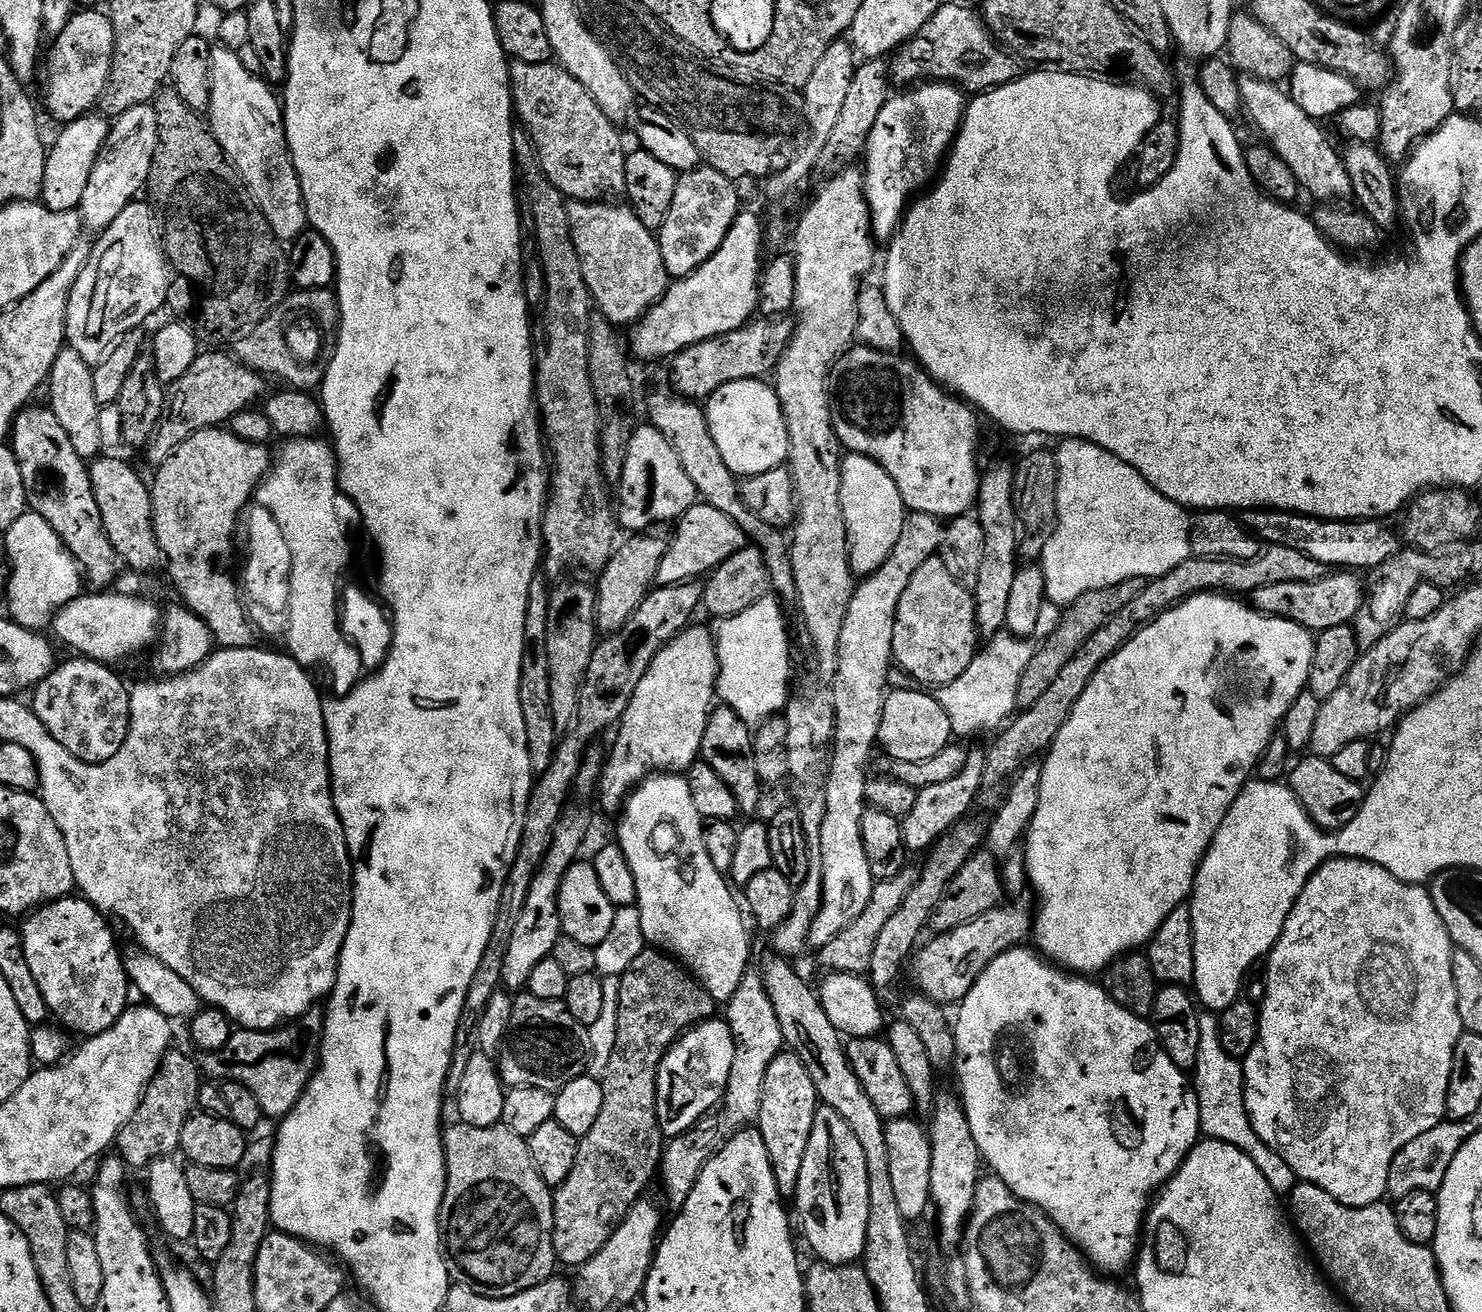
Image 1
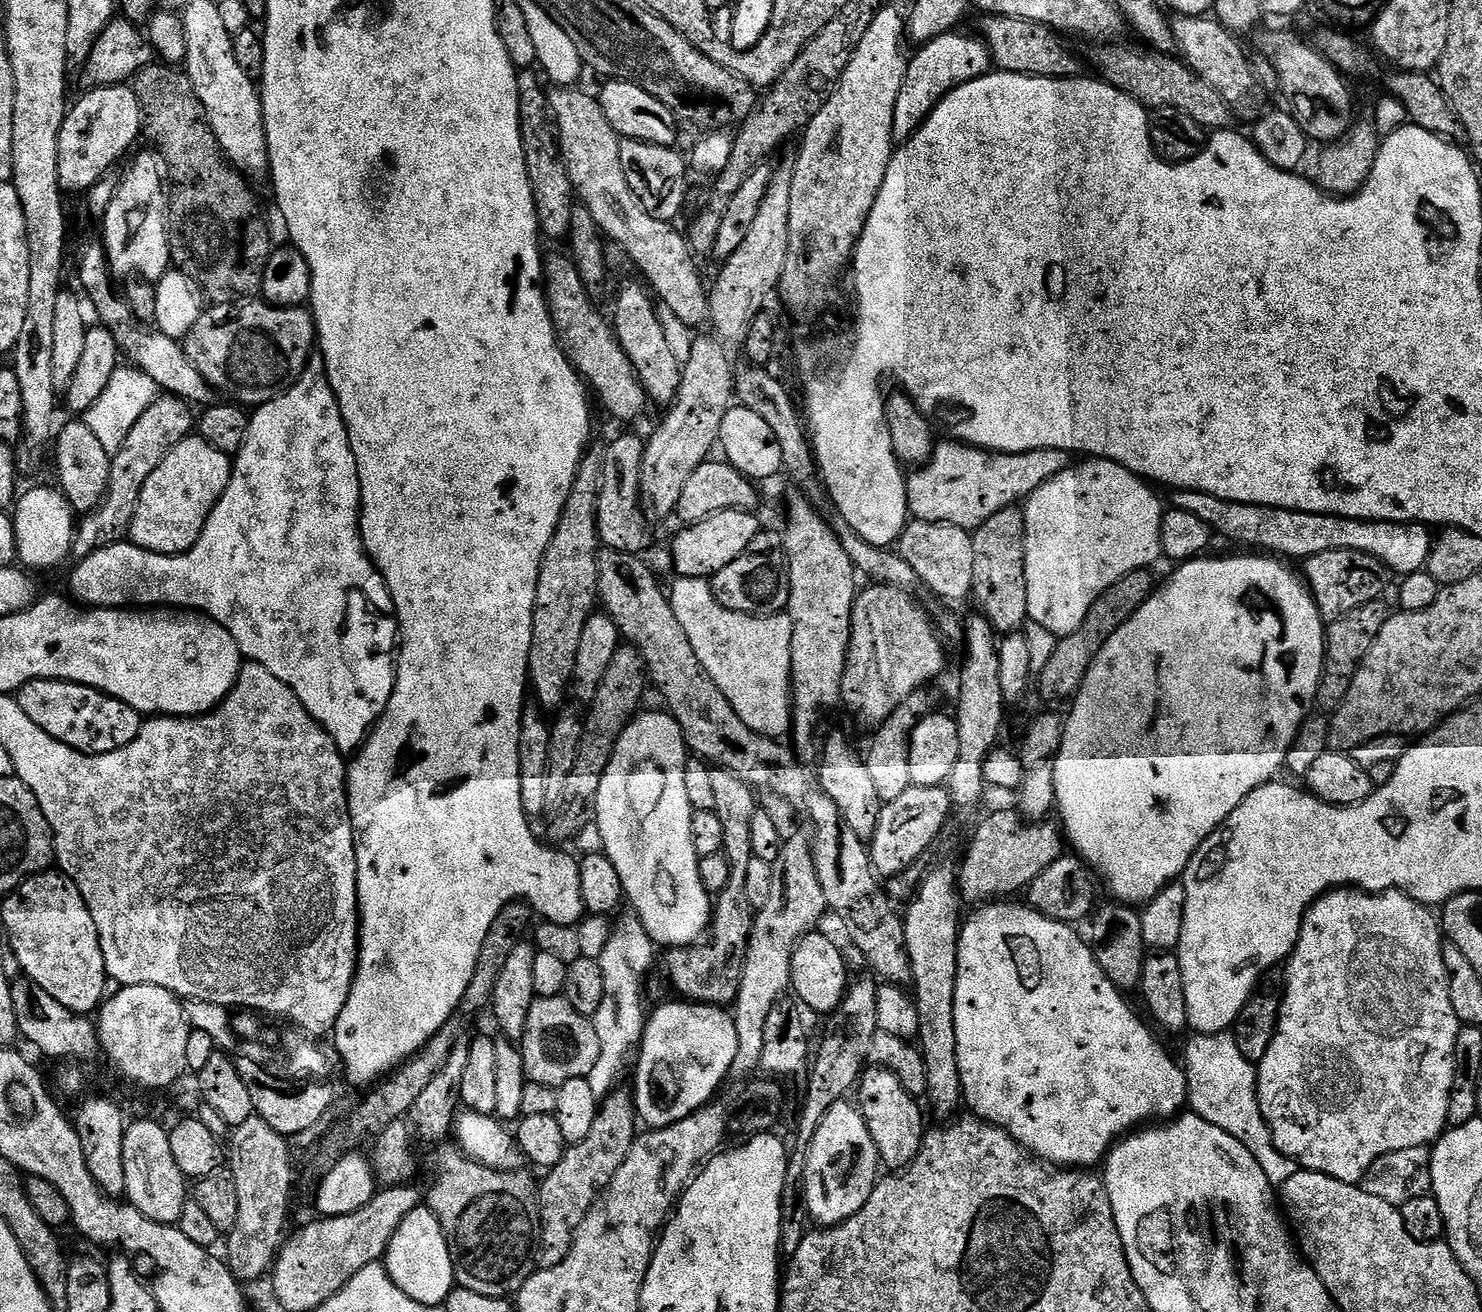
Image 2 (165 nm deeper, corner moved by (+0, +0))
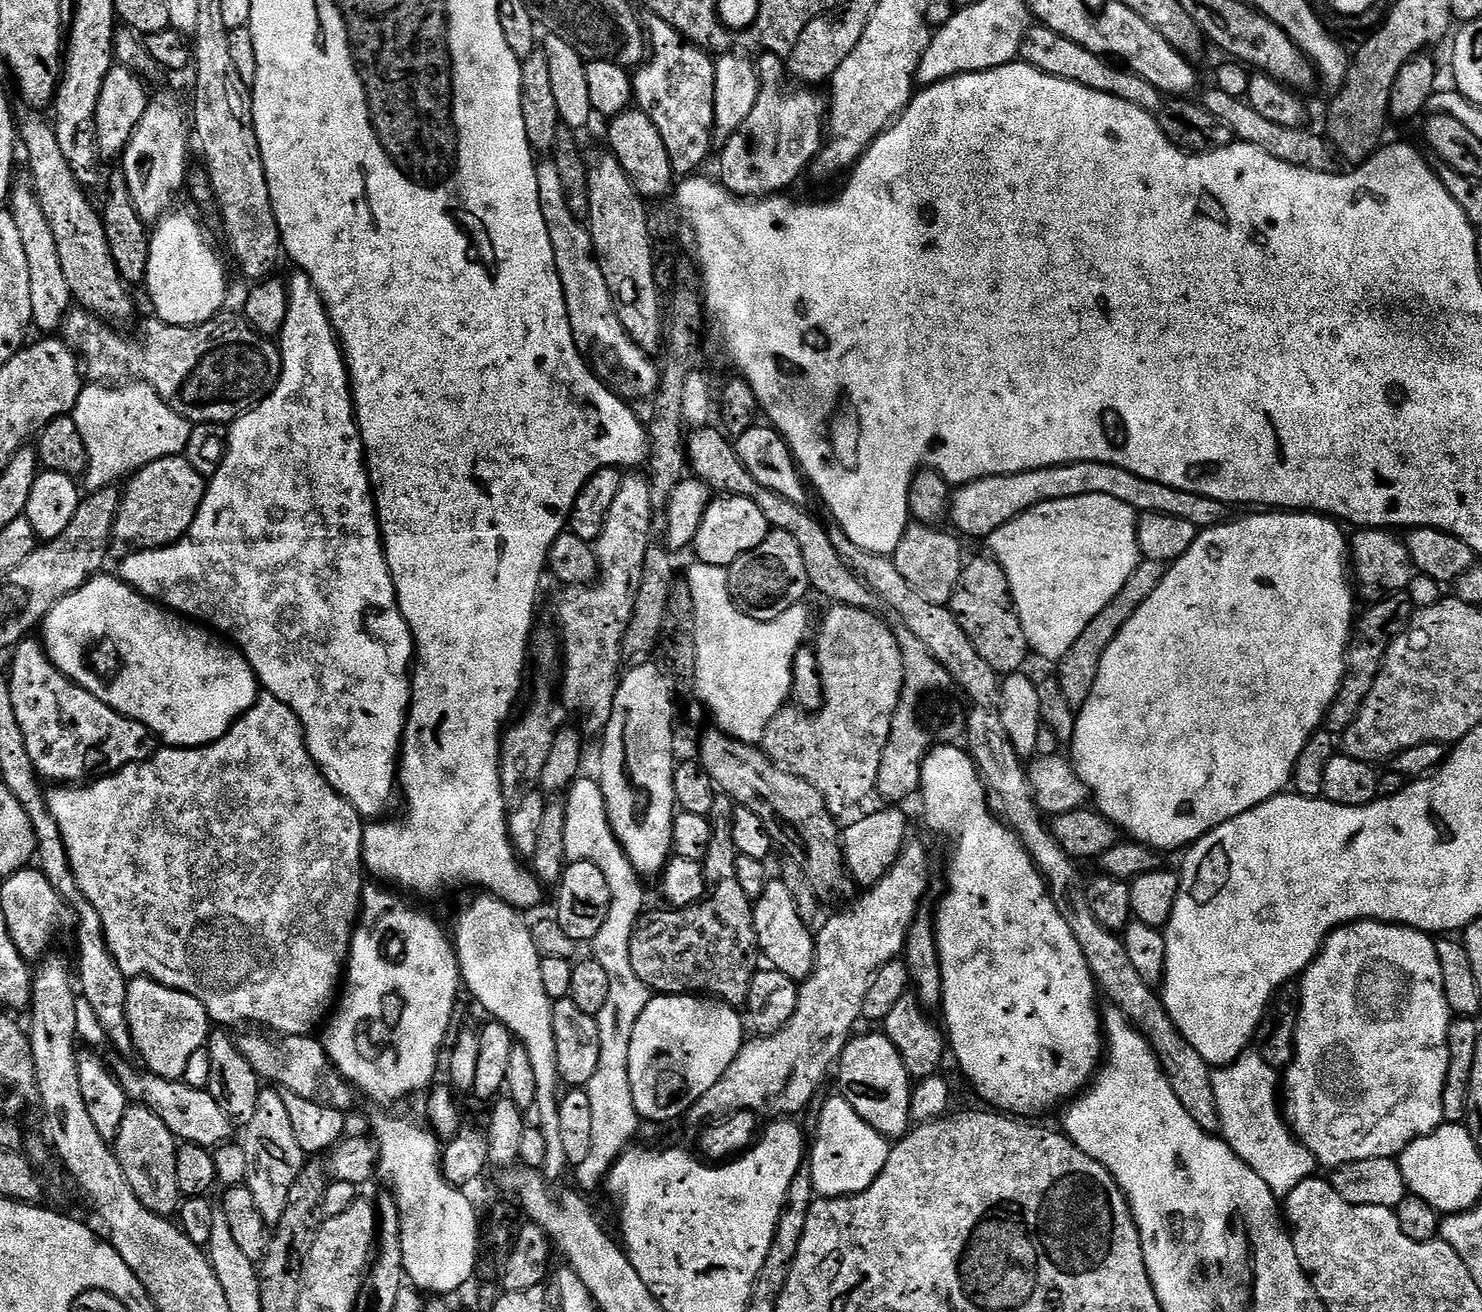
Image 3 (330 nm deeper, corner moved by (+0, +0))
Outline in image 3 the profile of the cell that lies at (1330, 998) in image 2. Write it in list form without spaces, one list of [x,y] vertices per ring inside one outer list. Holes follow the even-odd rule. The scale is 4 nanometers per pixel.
[[[1356,920],[1352,924],[1341,924],[1339,928],[1335,928],[1330,935],[1324,939],[1324,945],[1320,947],[1320,953],[1312,959],[1310,965],[1298,980],[1298,1003],[1300,1012],[1296,1015],[1296,1053],[1294,1058],[1288,1063],[1286,1075],[1283,1077],[1282,1084],[1288,1089],[1282,1092],[1282,1115],[1290,1125],[1295,1137],[1304,1144],[1306,1150],[1315,1158],[1317,1165],[1328,1167],[1328,1170],[1341,1168],[1343,1164],[1350,1162],[1362,1162],[1370,1158],[1396,1158],[1401,1152],[1406,1150],[1408,1144],[1413,1144],[1418,1138],[1422,1138],[1426,1134],[1430,1134],[1434,1129],[1440,1127],[1444,1123],[1444,1115],[1442,1114],[1442,1090],[1446,1082],[1446,1070],[1448,1069],[1448,1027],[1454,1019],[1454,1013],[1448,1009],[1446,1002],[1446,990],[1442,990],[1442,965],[1438,962],[1438,950],[1436,949],[1436,940],[1429,933],[1419,932],[1417,928],[1408,928],[1405,924],[1384,924],[1380,920]]]

